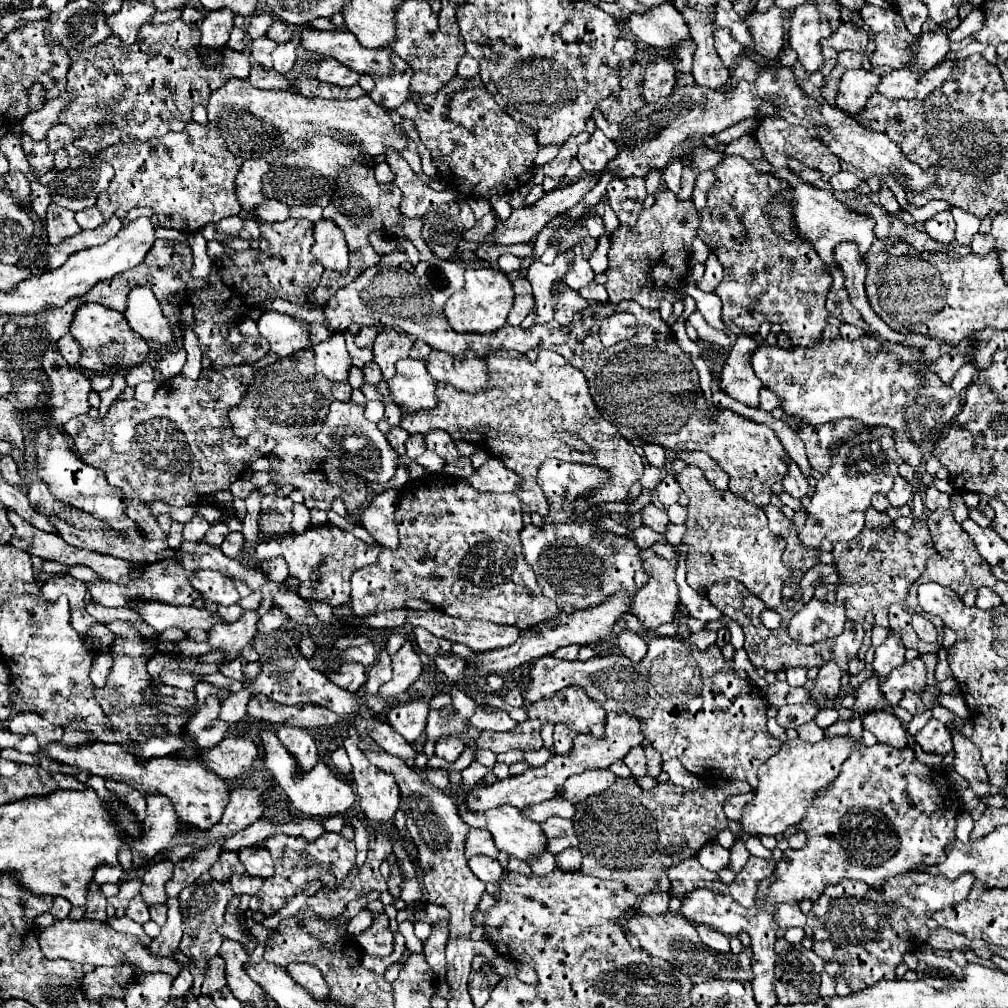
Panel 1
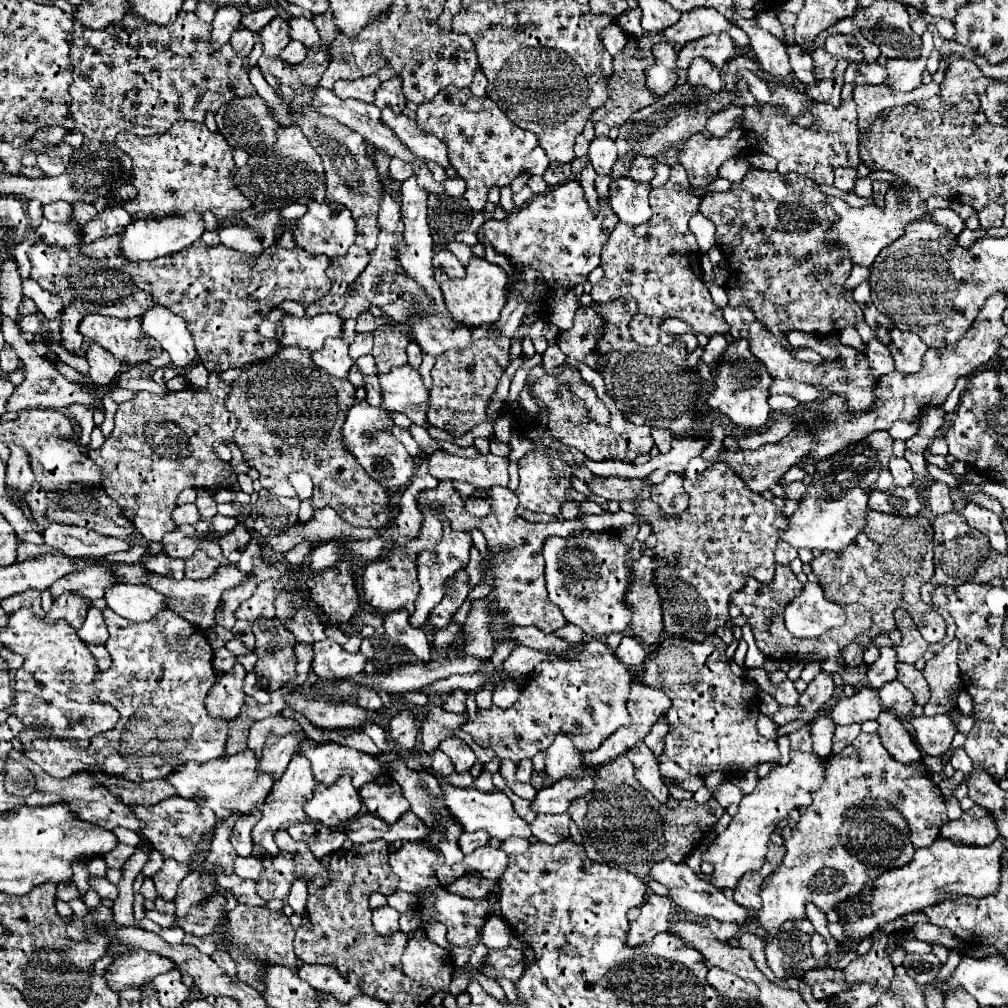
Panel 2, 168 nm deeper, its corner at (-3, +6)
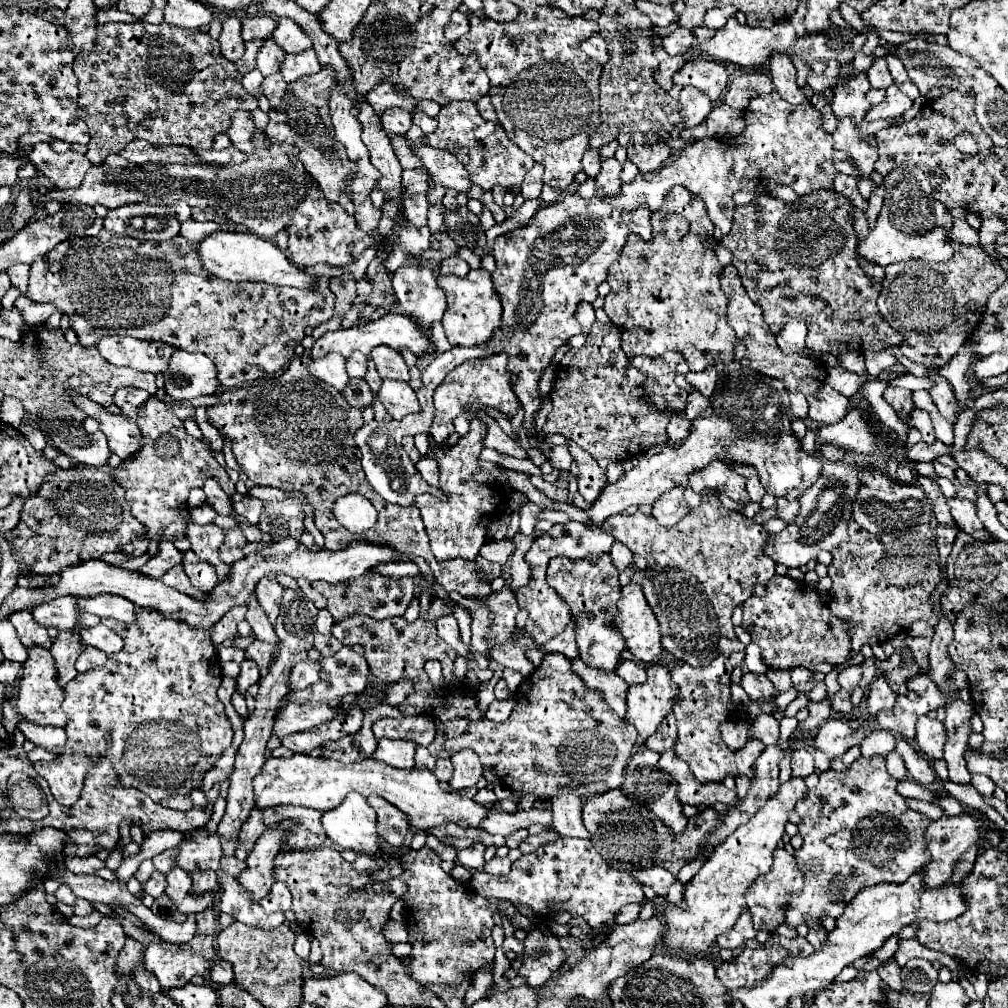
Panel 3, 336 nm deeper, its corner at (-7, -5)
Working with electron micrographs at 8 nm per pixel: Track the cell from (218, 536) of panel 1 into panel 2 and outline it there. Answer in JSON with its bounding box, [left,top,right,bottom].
[162,521,212,559]

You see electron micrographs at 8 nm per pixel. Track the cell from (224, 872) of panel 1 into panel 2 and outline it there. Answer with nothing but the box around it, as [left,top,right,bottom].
[230,811,260,857]

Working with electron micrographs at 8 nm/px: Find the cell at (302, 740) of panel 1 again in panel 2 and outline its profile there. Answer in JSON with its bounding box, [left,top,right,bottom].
[252,749,316,861]

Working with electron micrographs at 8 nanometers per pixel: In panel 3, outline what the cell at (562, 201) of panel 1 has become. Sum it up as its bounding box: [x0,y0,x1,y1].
[620,132,670,174]

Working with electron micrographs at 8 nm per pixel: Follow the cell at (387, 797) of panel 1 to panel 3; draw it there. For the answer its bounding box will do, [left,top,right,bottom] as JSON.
[368,796,408,848]

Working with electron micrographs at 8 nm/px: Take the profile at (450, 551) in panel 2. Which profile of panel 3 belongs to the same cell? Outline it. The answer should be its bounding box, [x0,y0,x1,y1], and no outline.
[414,420,504,562]

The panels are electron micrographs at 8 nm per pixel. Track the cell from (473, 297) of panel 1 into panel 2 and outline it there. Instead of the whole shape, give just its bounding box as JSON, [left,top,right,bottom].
[442,257,508,325]

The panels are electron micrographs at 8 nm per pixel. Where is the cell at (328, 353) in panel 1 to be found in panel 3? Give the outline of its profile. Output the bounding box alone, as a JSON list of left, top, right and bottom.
[308,352,348,392]

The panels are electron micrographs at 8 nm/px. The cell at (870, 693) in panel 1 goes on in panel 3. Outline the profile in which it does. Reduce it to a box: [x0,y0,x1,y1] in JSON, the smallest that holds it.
[814,718,868,760]

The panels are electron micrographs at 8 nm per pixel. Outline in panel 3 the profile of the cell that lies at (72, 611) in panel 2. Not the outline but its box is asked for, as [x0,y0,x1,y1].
[50,628,84,690]

